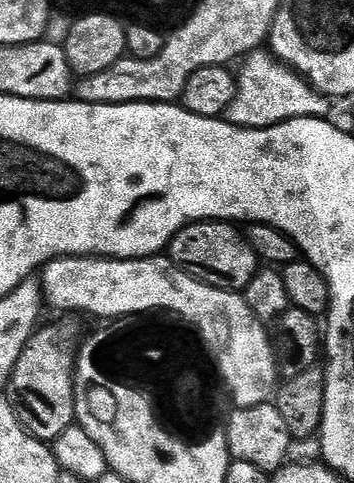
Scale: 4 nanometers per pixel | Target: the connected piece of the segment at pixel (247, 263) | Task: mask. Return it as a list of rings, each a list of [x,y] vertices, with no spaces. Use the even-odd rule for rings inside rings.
[[[227,221],[188,223],[171,239],[169,258],[175,266],[197,281],[236,293],[246,292],[249,281],[253,281],[261,267],[261,260],[247,242],[244,232]]]

